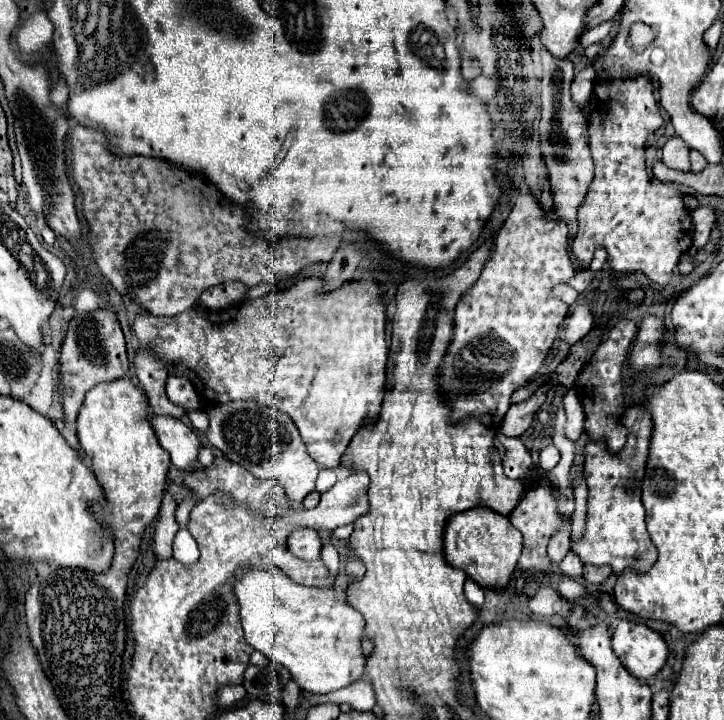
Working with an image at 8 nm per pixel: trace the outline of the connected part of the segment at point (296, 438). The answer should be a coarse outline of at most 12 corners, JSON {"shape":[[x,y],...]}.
{"shape":[[210,408],[206,438],[300,504],[320,468],[288,414]]}

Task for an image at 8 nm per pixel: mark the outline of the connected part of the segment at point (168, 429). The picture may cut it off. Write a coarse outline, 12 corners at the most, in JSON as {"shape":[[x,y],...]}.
{"shape":[[152,414],[160,446],[182,472],[194,470],[202,440],[182,420]]}

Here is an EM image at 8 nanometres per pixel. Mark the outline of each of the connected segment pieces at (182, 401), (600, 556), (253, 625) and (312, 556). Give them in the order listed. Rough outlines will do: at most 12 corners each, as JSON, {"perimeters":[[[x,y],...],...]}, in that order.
{"perimeters":[[[170,376],[168,398],[186,412],[200,410],[200,398],[186,378]],[[622,418],[628,442],[584,450],[584,564],[650,568],[656,548],[640,500],[652,420]],[[244,568],[246,642],[302,690],[362,678],[364,618],[334,588]],[[310,528],[294,530],[288,548],[300,560],[322,558],[322,538]]]}

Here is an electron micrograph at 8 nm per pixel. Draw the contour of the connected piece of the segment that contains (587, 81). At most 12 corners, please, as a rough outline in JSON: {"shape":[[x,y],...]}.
{"shape":[[588,66],[572,82],[572,100],[578,108],[588,104],[594,88],[594,72]]}

